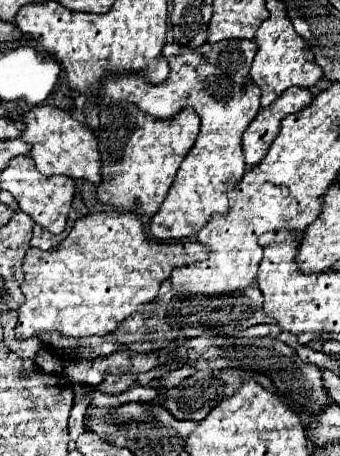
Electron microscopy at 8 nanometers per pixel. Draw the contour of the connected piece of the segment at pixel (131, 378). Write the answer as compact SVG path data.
M105 375L99 389L103 393L109 393L109 395L117 395L117 393L123 393L127 391L129 387L137 385L137 375L123 375L123 377L113 377L113 375Z

